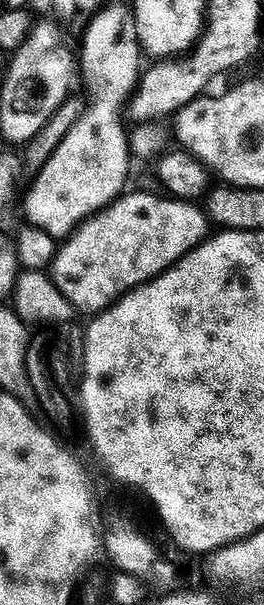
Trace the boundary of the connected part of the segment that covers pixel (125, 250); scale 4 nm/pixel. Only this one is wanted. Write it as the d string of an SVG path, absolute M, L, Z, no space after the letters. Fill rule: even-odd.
M127 193L87 218L55 254L50 274L77 311L100 314L127 292L175 266L196 246L194 210L189 201Z

